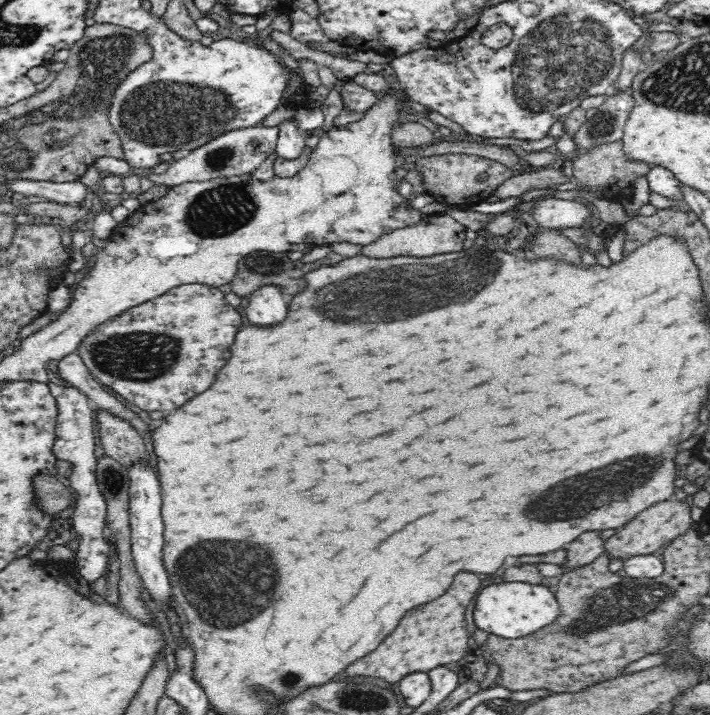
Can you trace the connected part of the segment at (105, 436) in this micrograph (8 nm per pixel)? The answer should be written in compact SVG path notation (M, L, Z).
M97 408L97 422L106 456L114 458L126 468L150 458L140 433L132 423L100 408Z

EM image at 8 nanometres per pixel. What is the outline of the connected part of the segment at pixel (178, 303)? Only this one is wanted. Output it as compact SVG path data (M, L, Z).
M180 285L175 286L161 294L160 296L149 300L148 302L143 302L142 304L136 305L128 310L124 310L124 313L116 316L114 319L108 319L107 322L104 322L100 327L97 327L96 331L93 331L85 340L80 344L78 353L81 356L84 364L87 366L87 369L91 372L91 376L99 381L101 384L106 385L114 392L117 392L130 402L134 406L138 406L146 412L154 412L154 410L176 410L180 408L184 402L188 402L190 398L194 398L196 394L202 394L204 390L208 390L208 386L214 382L214 376L216 372L226 364L224 358L224 352L232 346L236 334L242 328L242 316L236 311L236 307L230 305L226 298L224 297L225 293L220 291L214 286L208 285Z

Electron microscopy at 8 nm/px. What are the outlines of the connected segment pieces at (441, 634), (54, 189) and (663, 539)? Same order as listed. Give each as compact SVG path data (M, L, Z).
M460 572L454 578L454 584L450 590L424 604L416 606L416 610L410 610L400 626L384 638L384 642L366 658L359 658L348 665L342 672L347 678L365 676L382 680L385 684L396 685L396 683L413 672L425 672L444 666L448 662L458 662L464 652L468 650L468 624L466 624L466 606L480 590L480 578L470 572Z
M6 179L5 184L12 192L38 197L46 201L56 201L64 204L76 204L86 198L86 185L81 181L58 182L58 181L33 181L26 179Z
M684 500L662 501L650 506L646 510L639 512L631 521L628 521L616 533L604 542L603 552L611 558L627 558L647 555L656 552L662 548L662 544L674 540L678 536L682 536L689 531L690 525L693 523L690 517L690 505Z

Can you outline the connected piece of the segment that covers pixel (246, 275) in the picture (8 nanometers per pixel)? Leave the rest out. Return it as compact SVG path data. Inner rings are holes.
M266 250L250 253L241 258L238 262L238 270L230 280L232 292L235 292L243 299L247 299L250 294L258 290L261 286L274 285L282 289L286 298L302 292L306 288L304 273L302 271L303 263L300 260L294 261L288 258L288 252L268 252Z

